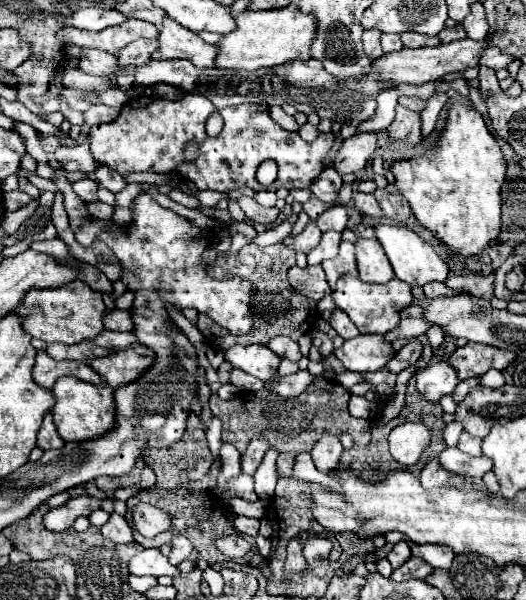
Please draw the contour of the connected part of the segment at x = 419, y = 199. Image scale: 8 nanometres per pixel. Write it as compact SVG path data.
M454 103L448 109L448 121L440 131L432 149L424 155L412 159L400 159L390 165L396 187L408 199L414 217L436 237L440 237L446 245L456 249L462 255L476 255L480 253L492 239L500 233L500 185L506 175L506 161L504 155L488 131L482 115L470 103Z

